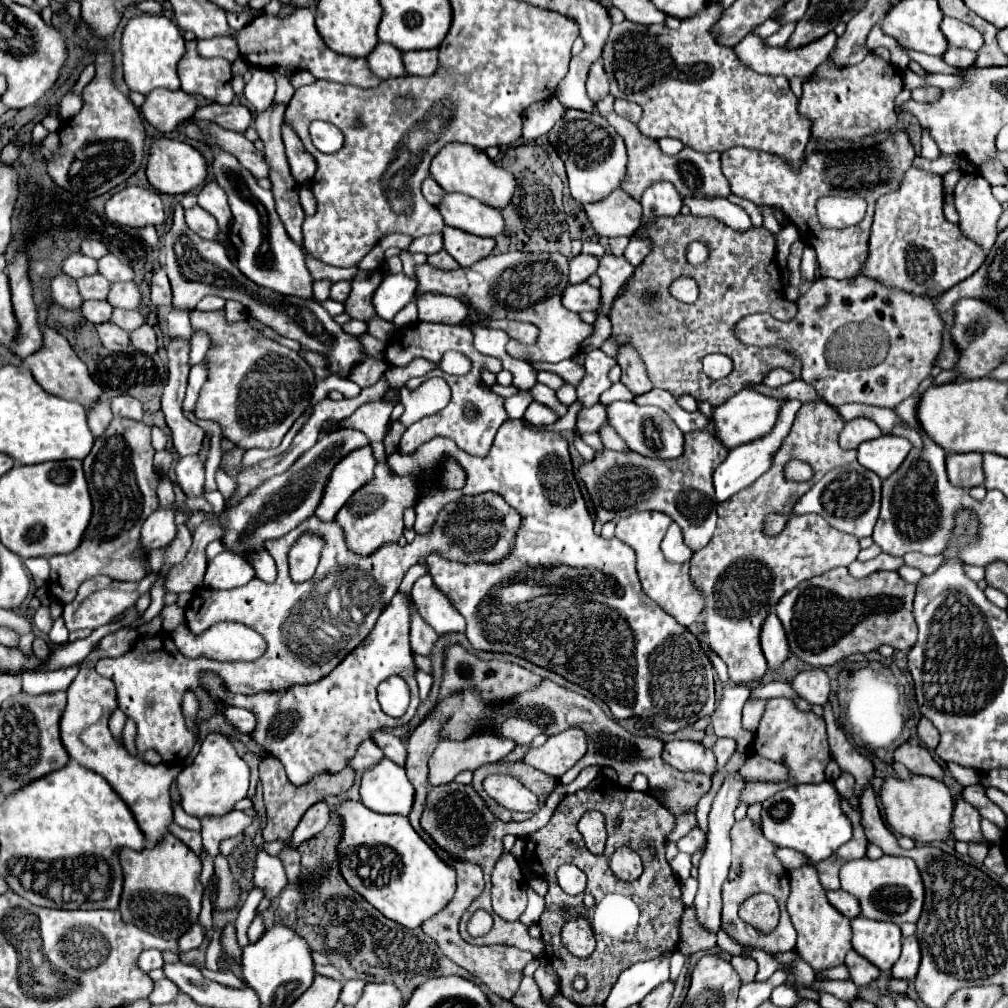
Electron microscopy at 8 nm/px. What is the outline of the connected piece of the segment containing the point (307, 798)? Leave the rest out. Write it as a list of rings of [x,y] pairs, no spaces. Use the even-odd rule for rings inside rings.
[[[268,756],[262,764],[260,764],[260,782],[264,788],[264,802],[266,802],[266,826],[264,826],[264,840],[288,840],[292,830],[298,826],[302,814],[314,806],[316,802],[326,800],[328,796],[336,796],[342,792],[348,792],[354,784],[354,770],[348,766],[338,774],[320,774],[318,778],[314,778],[312,782],[304,784],[304,786],[294,786],[290,784],[290,780],[286,778],[284,766]]]

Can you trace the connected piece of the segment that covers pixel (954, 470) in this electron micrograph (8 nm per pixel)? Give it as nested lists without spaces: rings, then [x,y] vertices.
[[[980,452],[950,454],[946,458],[946,468],[948,468],[948,478],[954,486],[970,490],[974,486],[984,484],[982,454]]]

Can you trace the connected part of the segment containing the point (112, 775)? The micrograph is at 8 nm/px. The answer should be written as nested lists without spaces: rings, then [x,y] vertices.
[[[120,628],[112,634],[106,634],[96,650],[92,650],[80,664],[80,672],[74,678],[74,682],[68,688],[68,706],[62,714],[60,722],[60,734],[62,734],[62,744],[66,746],[68,754],[72,760],[78,764],[98,772],[108,780],[108,784],[118,792],[118,796],[130,806],[138,826],[146,834],[148,846],[160,844],[162,836],[170,832],[170,824],[174,822],[172,818],[172,800],[170,800],[170,786],[174,778],[180,772],[180,766],[176,764],[146,764],[134,756],[130,756],[122,746],[116,744],[108,730],[108,720],[110,714],[118,708],[116,702],[116,692],[114,684],[106,680],[104,676],[96,676],[92,664],[96,664],[100,658],[112,658],[120,656],[126,652],[126,628]]]

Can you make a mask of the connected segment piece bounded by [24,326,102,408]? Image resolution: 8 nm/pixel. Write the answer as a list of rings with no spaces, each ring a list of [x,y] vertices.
[[[44,326],[42,332],[44,332],[42,348],[34,352],[34,356],[24,358],[32,376],[42,388],[46,388],[46,392],[58,394],[66,400],[78,400],[84,408],[90,408],[102,396],[102,388],[90,378],[86,364],[76,356],[74,348],[68,344],[68,340],[62,334],[58,334],[54,328],[48,328],[48,326]]]

